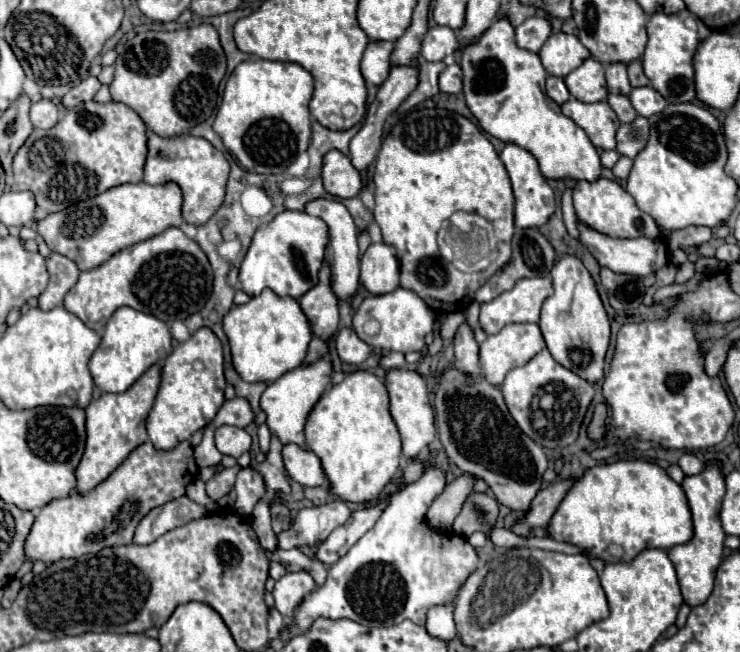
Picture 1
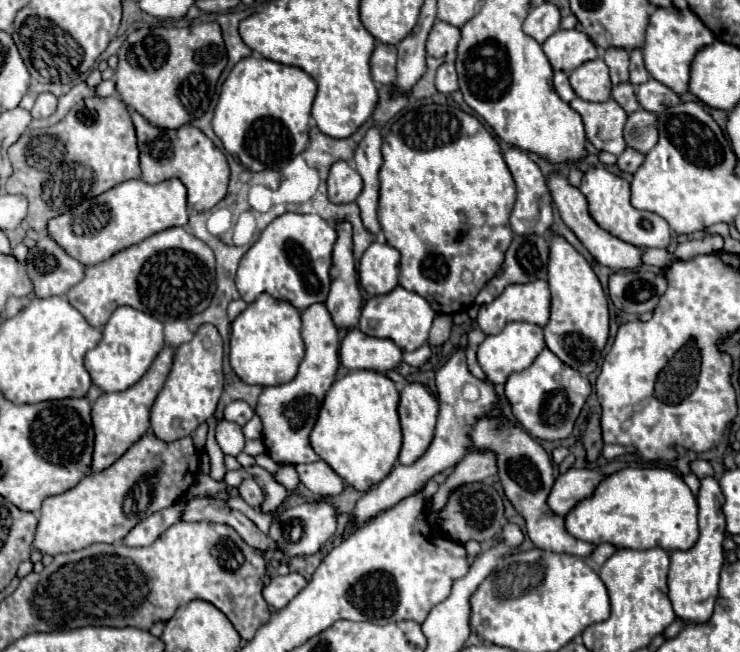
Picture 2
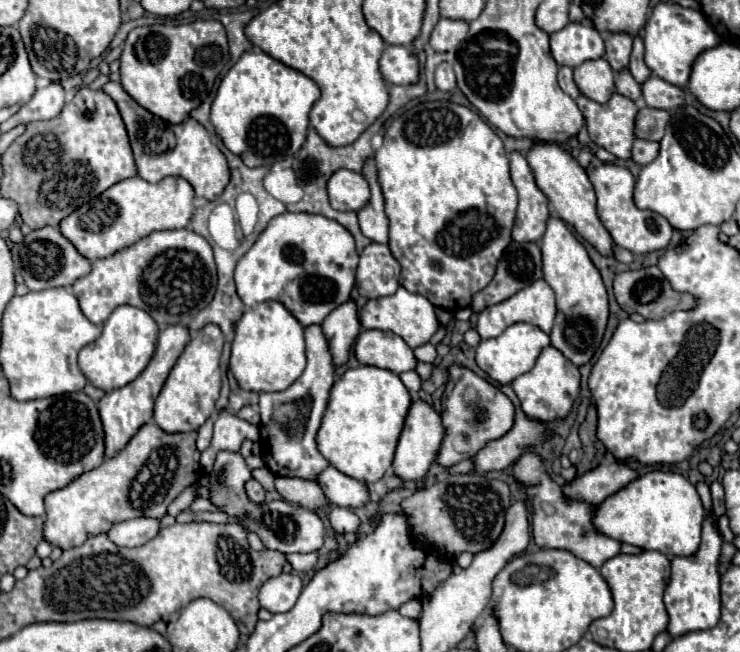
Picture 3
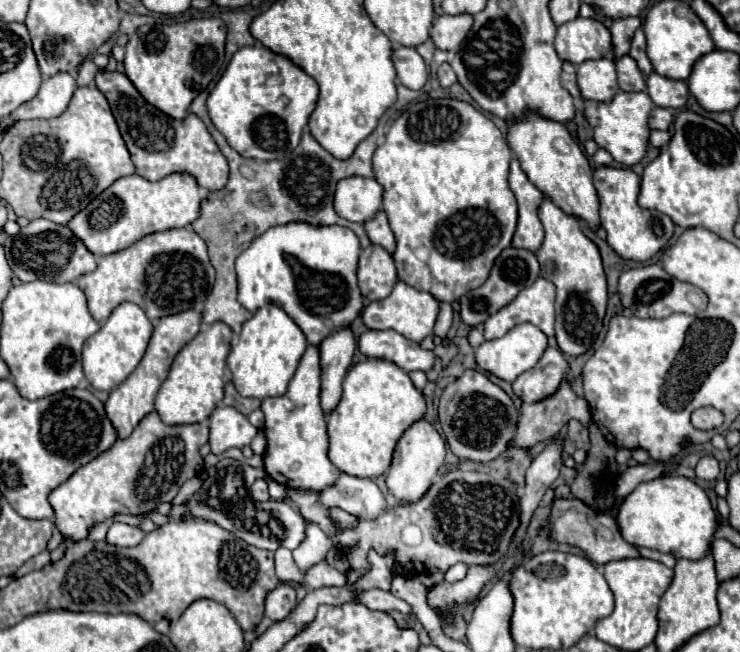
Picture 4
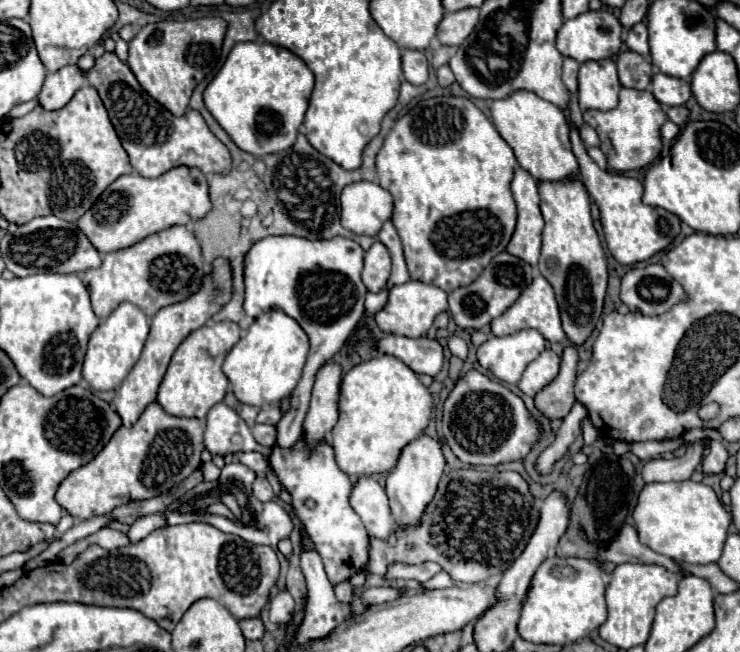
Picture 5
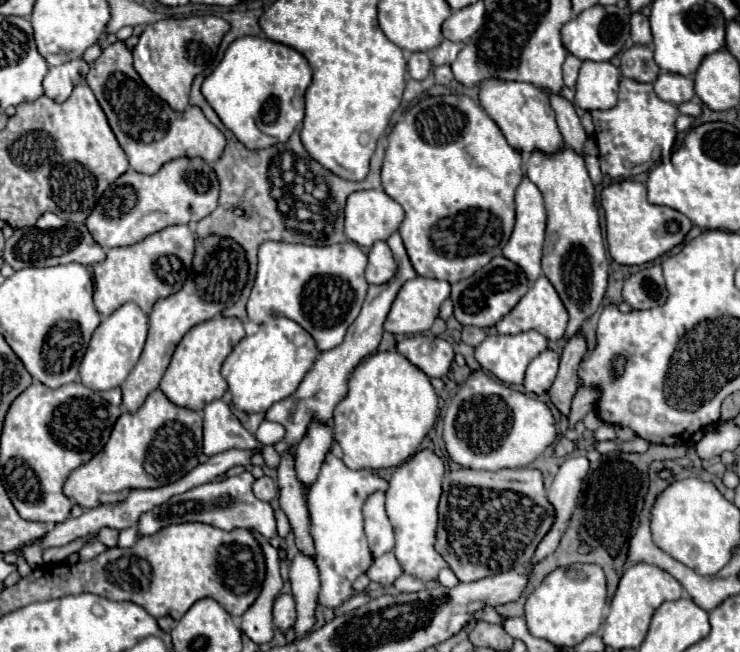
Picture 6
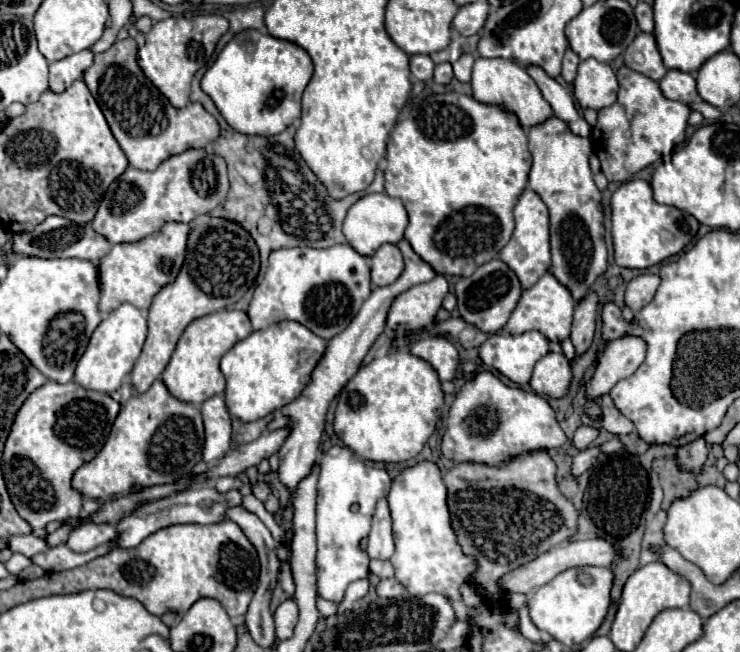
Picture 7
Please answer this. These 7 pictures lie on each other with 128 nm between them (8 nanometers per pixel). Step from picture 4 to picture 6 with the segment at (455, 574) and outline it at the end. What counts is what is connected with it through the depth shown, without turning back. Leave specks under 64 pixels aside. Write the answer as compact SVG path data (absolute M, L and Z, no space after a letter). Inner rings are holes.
M398 578L398 580L394 582L394 588L396 588L398 592L418 592L418 590L428 588L428 584L420 582L420 580L416 580L416 578Z

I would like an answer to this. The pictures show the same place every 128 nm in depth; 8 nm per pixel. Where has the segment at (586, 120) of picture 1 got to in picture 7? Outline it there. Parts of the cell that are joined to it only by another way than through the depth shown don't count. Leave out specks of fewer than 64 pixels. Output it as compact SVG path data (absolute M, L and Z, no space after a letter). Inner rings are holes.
M622 66L616 76L620 82L618 100L598 112L598 122L590 132L590 140L606 178L610 182L624 182L632 174L662 158L664 140L668 140L670 150L684 142L690 106L684 102L668 100L656 80L626 66Z

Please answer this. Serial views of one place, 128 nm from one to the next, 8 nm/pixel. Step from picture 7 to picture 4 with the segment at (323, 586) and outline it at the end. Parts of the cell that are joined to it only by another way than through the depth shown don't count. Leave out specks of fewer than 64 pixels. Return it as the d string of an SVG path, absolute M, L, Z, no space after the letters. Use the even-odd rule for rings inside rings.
M308 346L300 360L300 366L290 380L286 394L278 398L262 400L262 412L266 416L266 438L268 448L264 452L264 466L272 480L294 490L324 492L334 486L340 470L328 458L328 434L326 416L320 412L320 358L318 348ZM328 508L328 514L330 514L332 522L334 522L338 528L342 528L342 530L352 530L352 528L356 528L356 524L358 524L358 518L352 516L352 514L348 514L348 512L342 510L342 508Z

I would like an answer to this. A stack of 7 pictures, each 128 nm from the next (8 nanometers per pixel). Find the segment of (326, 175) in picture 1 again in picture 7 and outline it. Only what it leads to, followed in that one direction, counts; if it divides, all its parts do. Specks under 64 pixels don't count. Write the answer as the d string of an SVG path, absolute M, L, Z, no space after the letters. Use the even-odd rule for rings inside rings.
M368 194L348 210L348 216L344 220L344 236L358 254L370 258L382 244L398 244L404 238L406 226L408 214L398 198L390 198L388 194Z

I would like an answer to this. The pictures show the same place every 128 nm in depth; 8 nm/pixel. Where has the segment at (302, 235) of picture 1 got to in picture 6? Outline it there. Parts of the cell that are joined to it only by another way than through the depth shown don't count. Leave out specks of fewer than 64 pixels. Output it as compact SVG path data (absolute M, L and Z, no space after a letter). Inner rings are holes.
M268 242L258 250L258 272L248 300L248 318L256 324L270 314L282 314L298 322L318 344L318 350L334 348L342 342L348 326L356 320L366 298L368 282L364 280L368 258L358 244L342 242L330 246L306 246ZM282 456L282 462L278 466L278 486L280 486L280 508L286 512L290 520L290 526L296 534L298 550L304 548L304 552L312 552L314 556L314 542L310 538L308 506L304 500L300 482L296 480L292 456Z

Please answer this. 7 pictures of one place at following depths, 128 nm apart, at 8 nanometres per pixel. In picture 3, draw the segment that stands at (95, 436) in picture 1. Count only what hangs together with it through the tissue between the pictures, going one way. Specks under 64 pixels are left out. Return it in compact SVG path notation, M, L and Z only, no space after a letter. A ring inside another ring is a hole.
M172 324L172 326L166 326L164 330L160 330L158 342L156 342L156 352L154 352L152 360L148 362L148 366L142 370L142 374L136 380L132 380L130 384L122 386L118 390L112 390L110 394L106 394L100 400L98 410L100 410L100 418L104 424L104 432L106 432L106 458L116 456L128 444L128 440L138 432L138 428L152 420L152 408L154 408L156 396L160 394L168 372L176 364L178 356L182 354L184 346L188 344L188 340L190 340L188 326Z

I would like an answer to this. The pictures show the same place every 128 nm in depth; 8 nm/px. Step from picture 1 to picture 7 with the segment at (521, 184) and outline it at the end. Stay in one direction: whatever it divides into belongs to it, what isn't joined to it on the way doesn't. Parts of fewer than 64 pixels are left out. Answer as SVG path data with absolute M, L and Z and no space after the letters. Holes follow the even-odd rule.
M526 188L524 194L520 196L518 204L514 206L514 220L516 220L514 234L512 234L510 242L500 250L498 256L518 276L522 288L528 290L552 266L552 256L550 256L550 230L548 230L548 208L546 208L546 204L542 202L542 198L536 192L532 192L532 190Z

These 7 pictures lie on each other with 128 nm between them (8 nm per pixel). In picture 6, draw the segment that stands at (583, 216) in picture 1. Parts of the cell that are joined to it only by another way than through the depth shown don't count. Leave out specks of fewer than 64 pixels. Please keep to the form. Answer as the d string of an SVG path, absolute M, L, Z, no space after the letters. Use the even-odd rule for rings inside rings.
M544 90L544 92L548 94L550 104L556 112L556 122L558 122L560 134L564 138L564 144L568 144L570 148L576 148L576 152L582 152L582 146L586 142L586 132L574 110L574 104L568 102L562 94L552 94L548 90ZM584 156L584 160L592 182L594 184L600 184L602 182L602 172L599 158L597 156ZM634 180L608 184L602 192L602 206L606 210L606 236L610 256L618 264L640 266L652 262L678 246L692 228L692 222L682 212L668 206L650 204L646 200L646 186Z

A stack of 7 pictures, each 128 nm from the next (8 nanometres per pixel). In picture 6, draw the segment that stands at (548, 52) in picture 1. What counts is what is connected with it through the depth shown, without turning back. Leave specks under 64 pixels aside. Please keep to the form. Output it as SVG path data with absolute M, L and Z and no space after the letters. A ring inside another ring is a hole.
M596 4L580 12L574 20L564 24L562 28L562 42L568 48L568 52L580 60L596 60L596 62L612 60L624 48L628 36L630 36L630 12L618 6Z

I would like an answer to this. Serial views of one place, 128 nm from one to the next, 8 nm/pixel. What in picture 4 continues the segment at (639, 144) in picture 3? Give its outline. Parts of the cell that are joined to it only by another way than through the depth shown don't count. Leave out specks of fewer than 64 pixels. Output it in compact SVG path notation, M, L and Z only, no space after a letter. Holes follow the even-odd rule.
M652 130L650 134L650 144L656 148L662 148L670 142L670 132L668 130Z

